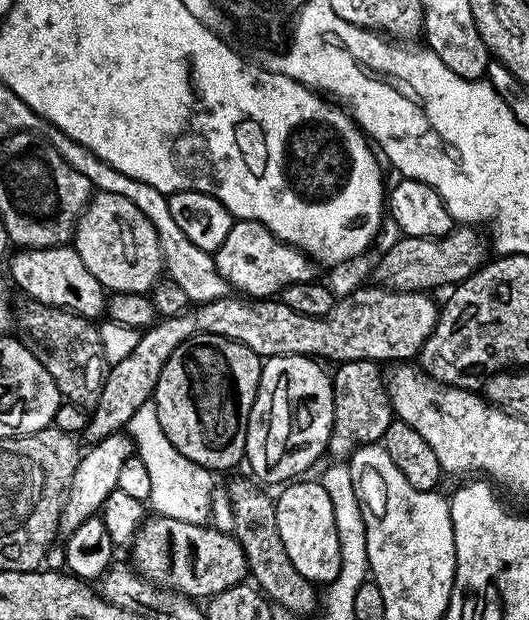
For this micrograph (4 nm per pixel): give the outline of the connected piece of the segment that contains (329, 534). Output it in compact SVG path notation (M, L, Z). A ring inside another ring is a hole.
M309 478L294 479L278 491L281 493L276 493L279 538L283 538L287 555L303 578L315 586L328 586L341 569L341 539L335 522L335 496L324 483L316 484L305 479Z

